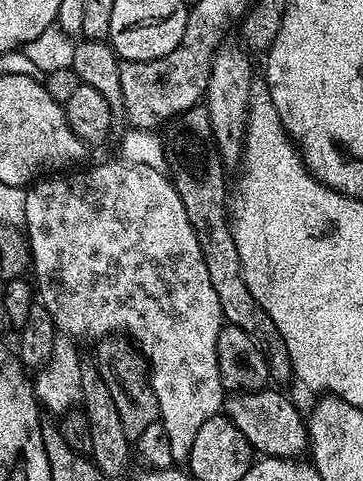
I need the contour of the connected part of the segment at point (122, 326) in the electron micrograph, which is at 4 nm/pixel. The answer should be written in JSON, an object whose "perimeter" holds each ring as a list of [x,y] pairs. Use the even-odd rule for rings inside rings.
{"perimeter":[[[101,163],[90,171],[61,173],[56,177],[42,177],[25,192],[25,225],[24,232],[29,237],[29,252],[33,254],[31,275],[35,280],[35,291],[40,303],[51,313],[55,325],[70,337],[90,335],[93,341],[100,341],[110,333],[124,333],[141,352],[146,364],[149,384],[155,393],[155,401],[159,405],[159,421],[163,429],[167,429],[167,438],[171,441],[171,457],[174,464],[181,465],[188,460],[191,444],[195,442],[200,427],[211,417],[215,417],[223,407],[227,392],[221,386],[219,377],[219,333],[223,326],[221,302],[211,285],[211,276],[207,274],[207,261],[203,261],[201,246],[197,240],[191,221],[187,221],[187,209],[183,209],[183,201],[173,188],[173,180],[165,171],[156,171],[147,165],[138,163]]]}

